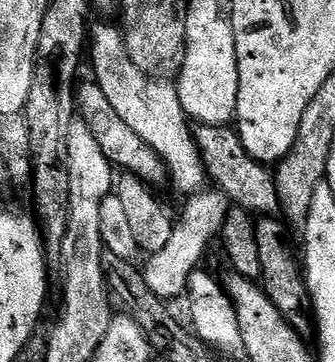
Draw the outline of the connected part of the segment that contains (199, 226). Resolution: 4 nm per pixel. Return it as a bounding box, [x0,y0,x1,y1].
[141,189,231,301]

